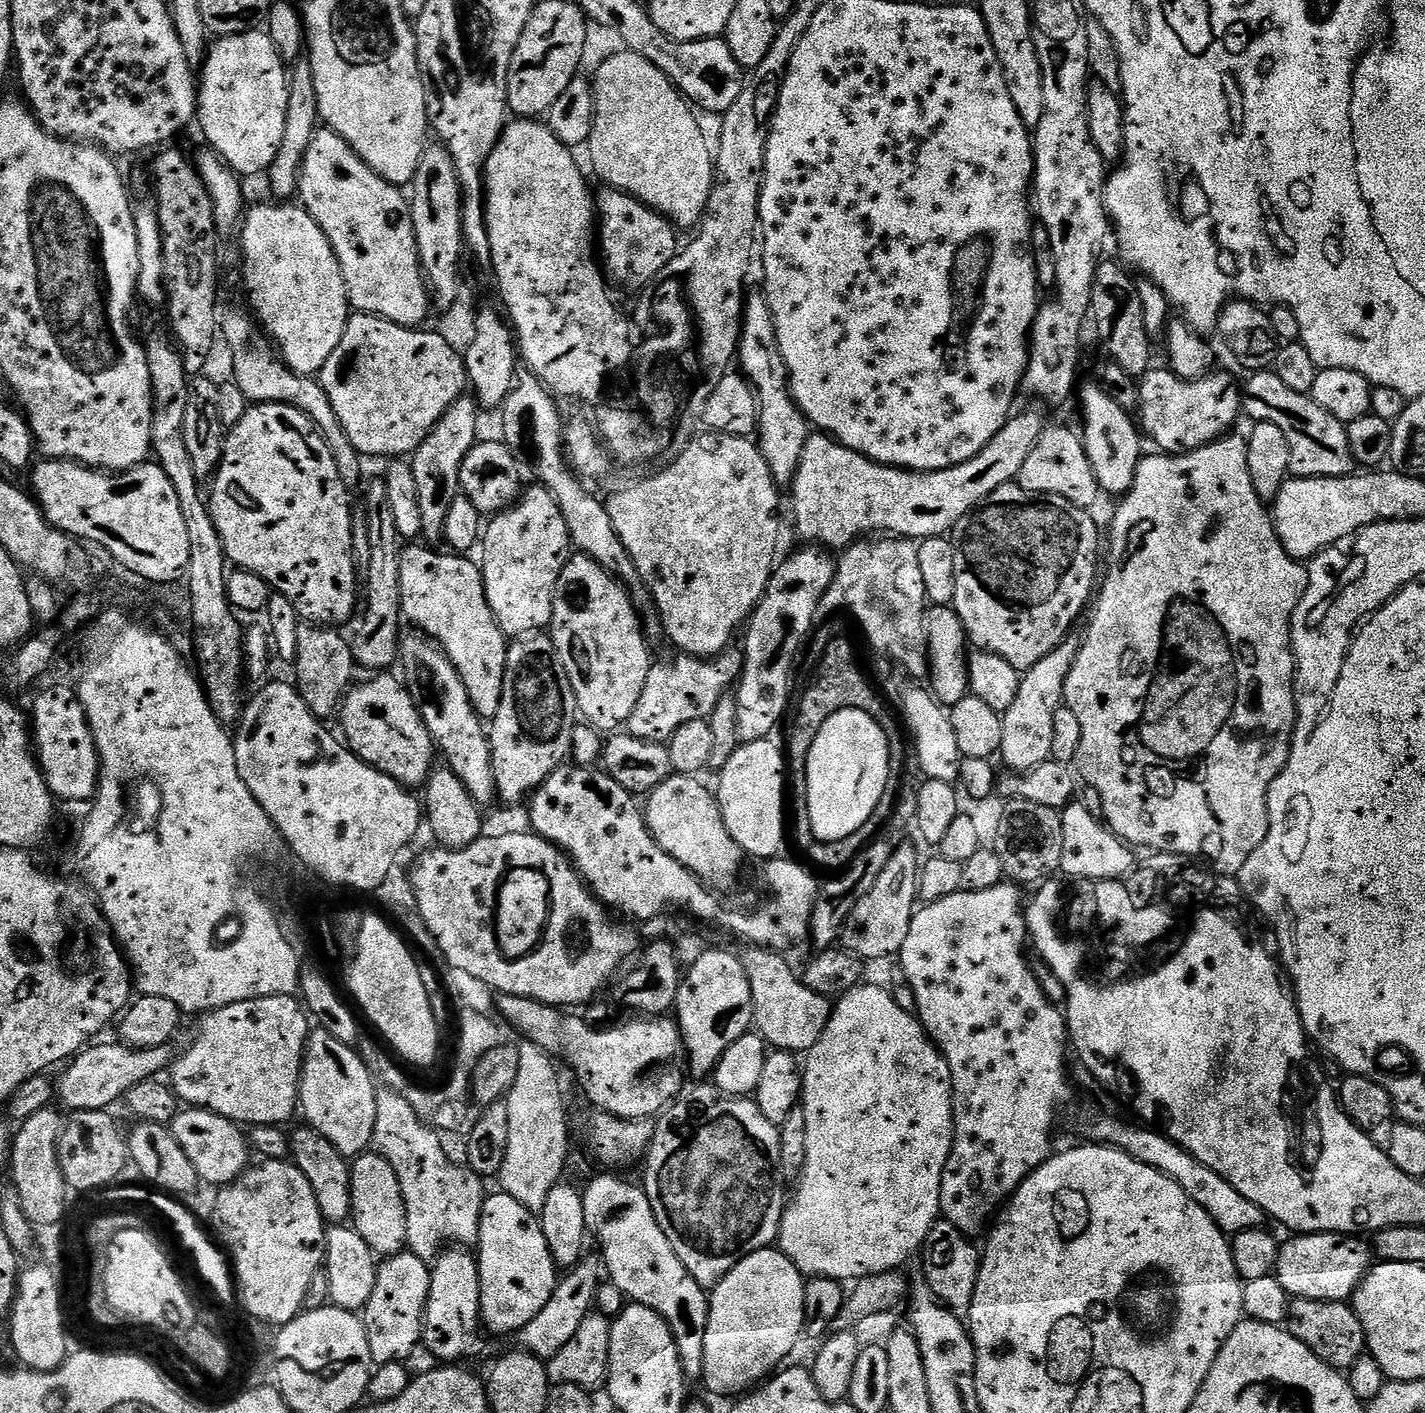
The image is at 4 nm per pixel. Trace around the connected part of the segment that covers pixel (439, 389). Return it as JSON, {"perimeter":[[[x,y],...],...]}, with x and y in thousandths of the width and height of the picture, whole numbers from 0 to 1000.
{"perimeter":[[[250,221],[244,224],[237,248],[229,253],[229,259],[226,259],[223,264],[226,276],[229,276],[229,282],[232,282],[234,293],[237,293],[240,304],[243,304],[243,310],[246,310],[253,323],[284,324],[291,321],[314,289],[326,280],[329,268],[325,251],[316,247],[308,234],[298,234],[295,232],[283,232],[273,226]]]}

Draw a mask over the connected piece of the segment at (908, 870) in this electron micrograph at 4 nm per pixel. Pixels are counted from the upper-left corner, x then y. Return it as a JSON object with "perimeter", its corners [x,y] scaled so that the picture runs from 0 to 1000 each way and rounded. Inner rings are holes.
{"perimeter":[[[639,598],[627,599],[625,610],[622,610],[622,616],[619,616],[616,624],[613,624],[613,630],[601,639],[589,660],[589,667],[593,674],[598,674],[607,681],[620,679],[631,674],[633,667],[636,667],[636,661],[639,661],[639,653],[644,640],[643,631],[646,611],[646,607],[643,607]]]}

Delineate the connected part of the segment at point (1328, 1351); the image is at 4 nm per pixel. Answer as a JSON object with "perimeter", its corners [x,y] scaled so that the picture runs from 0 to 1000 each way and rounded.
{"perimeter":[[[905,919],[902,939],[905,944],[911,947],[914,953],[916,953],[916,955],[919,955],[926,962],[935,968],[947,969],[950,964],[953,964],[954,960],[958,959],[956,936],[953,936],[953,930],[948,922],[942,920]]]}

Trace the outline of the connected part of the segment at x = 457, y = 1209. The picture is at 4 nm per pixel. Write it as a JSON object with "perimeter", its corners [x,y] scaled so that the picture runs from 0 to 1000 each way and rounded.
{"perimeter":[[[273,771],[265,772],[260,812],[265,818],[271,820],[271,822],[274,822],[274,825],[276,827],[276,831],[279,831],[279,837],[282,839],[282,848],[285,851],[286,885],[290,886],[293,890],[303,893],[315,882],[331,882],[336,878],[337,860],[341,849],[340,836],[331,827],[321,824],[314,819],[313,814],[311,813],[309,802],[294,793],[284,774]]]}

